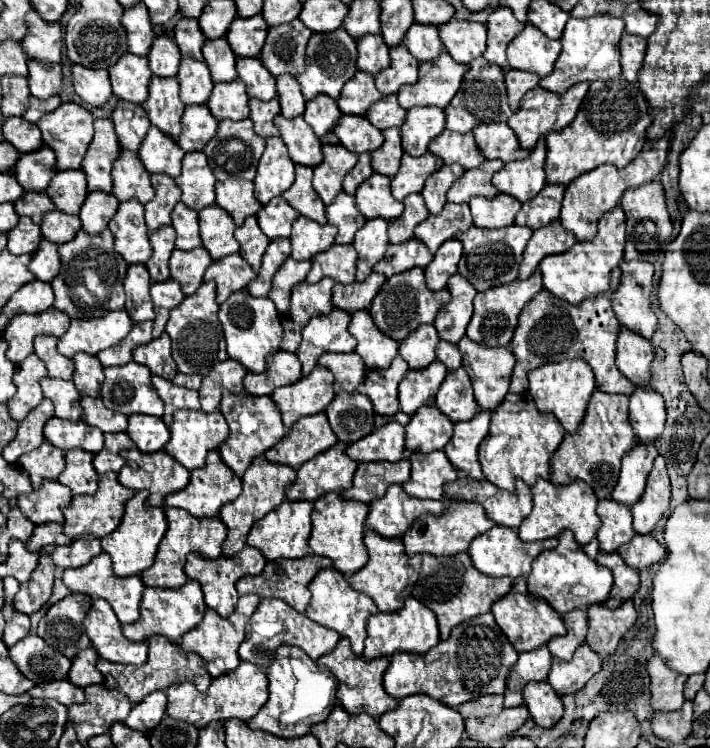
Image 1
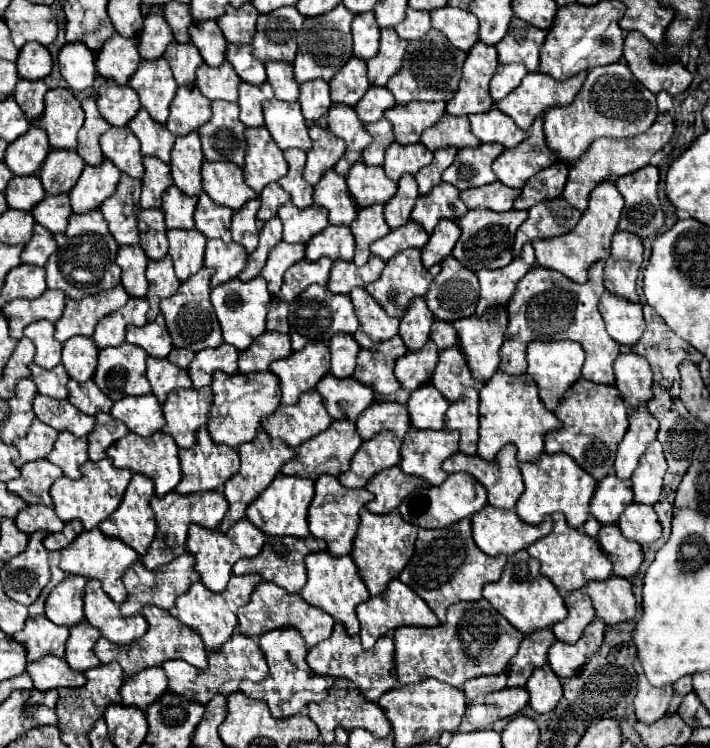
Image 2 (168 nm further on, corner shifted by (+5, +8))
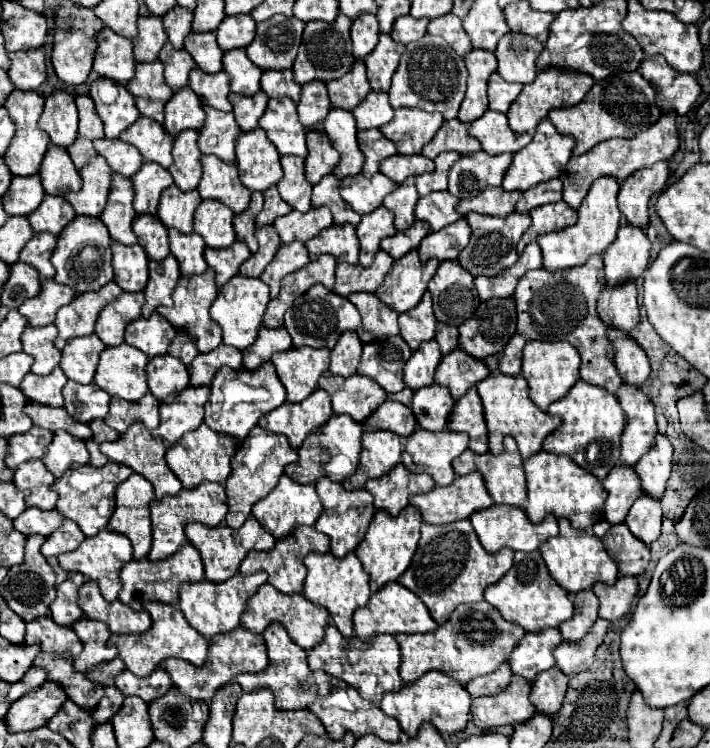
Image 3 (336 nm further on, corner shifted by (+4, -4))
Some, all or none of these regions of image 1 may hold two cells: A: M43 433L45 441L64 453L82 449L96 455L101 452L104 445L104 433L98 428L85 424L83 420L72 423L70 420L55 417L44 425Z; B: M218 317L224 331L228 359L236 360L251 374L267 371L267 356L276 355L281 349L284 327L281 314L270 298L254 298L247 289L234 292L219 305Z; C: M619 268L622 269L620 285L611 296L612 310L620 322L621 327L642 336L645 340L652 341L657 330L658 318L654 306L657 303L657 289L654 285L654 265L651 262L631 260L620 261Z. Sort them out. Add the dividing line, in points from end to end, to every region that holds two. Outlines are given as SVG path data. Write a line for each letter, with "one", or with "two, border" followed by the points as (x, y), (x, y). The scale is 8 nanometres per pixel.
A: one
B: one
C: one

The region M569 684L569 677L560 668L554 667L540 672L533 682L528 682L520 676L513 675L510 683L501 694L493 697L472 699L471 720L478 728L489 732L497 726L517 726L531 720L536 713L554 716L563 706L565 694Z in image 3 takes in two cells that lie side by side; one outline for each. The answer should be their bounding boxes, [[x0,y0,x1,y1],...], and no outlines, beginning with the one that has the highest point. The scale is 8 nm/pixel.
[[529,667,569,716],[471,675,537,732]]

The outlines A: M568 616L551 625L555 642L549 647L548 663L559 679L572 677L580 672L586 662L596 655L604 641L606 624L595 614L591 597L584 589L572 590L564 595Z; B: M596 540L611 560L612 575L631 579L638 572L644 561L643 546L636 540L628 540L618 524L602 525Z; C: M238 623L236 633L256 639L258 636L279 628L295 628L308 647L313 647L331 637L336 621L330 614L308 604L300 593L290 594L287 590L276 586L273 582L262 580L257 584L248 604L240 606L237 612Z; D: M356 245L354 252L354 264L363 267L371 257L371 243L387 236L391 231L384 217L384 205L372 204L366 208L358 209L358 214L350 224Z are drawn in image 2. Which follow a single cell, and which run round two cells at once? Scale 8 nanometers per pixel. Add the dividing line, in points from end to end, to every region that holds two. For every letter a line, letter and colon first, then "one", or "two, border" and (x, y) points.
A: two, border (595, 614), (575, 641), (569, 643), (556, 639)
B: one
C: one
D: one

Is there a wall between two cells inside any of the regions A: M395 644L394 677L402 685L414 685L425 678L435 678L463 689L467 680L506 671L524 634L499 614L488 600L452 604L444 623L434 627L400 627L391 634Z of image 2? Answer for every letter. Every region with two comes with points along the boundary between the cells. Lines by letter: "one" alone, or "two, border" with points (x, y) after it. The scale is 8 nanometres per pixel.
A: one

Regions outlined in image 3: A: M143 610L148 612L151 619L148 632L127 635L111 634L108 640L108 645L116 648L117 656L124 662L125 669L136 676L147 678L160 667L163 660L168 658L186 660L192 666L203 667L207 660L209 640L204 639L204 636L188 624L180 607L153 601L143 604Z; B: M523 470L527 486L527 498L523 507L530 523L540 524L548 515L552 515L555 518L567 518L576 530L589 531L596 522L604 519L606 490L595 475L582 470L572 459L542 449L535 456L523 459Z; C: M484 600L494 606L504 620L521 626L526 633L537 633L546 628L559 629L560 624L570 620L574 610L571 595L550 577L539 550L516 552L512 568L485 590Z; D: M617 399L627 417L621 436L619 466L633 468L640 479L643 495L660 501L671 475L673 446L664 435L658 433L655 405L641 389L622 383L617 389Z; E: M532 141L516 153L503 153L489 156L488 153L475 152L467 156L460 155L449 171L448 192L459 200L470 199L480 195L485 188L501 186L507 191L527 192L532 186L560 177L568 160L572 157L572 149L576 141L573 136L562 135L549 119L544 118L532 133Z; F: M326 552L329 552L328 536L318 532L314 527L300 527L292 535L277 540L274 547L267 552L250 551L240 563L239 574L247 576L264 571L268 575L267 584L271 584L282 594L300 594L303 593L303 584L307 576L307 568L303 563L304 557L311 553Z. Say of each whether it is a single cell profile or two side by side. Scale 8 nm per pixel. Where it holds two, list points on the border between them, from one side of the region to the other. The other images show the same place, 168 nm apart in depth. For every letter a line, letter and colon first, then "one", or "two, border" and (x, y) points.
A: one
B: one
C: one
D: two, border (657, 432), (652, 445), (635, 463), (633, 468)
E: two, border (513, 153), (512, 159), (501, 178), (501, 185)
F: one

